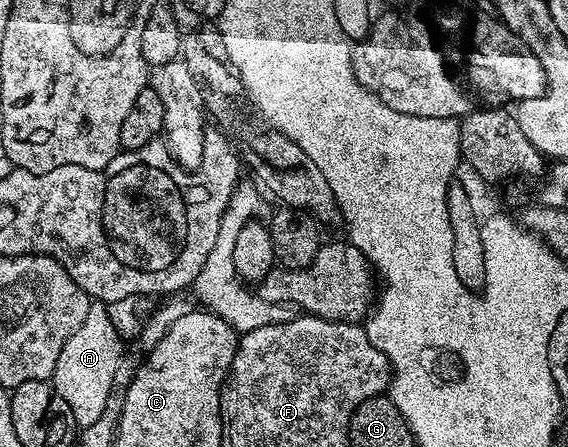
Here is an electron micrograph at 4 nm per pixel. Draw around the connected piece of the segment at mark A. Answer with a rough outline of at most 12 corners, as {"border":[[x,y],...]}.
{"border":[[104,301],[61,347],[54,388],[72,421],[103,414],[124,355]]}

